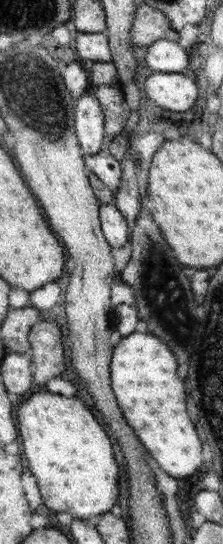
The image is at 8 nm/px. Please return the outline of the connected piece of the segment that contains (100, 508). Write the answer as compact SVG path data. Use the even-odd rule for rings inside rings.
M48 391L28 395L18 411L18 431L30 473L38 479L44 505L56 513L66 512L78 520L111 513L118 501L120 467L114 459L112 439L94 419L82 400Z

